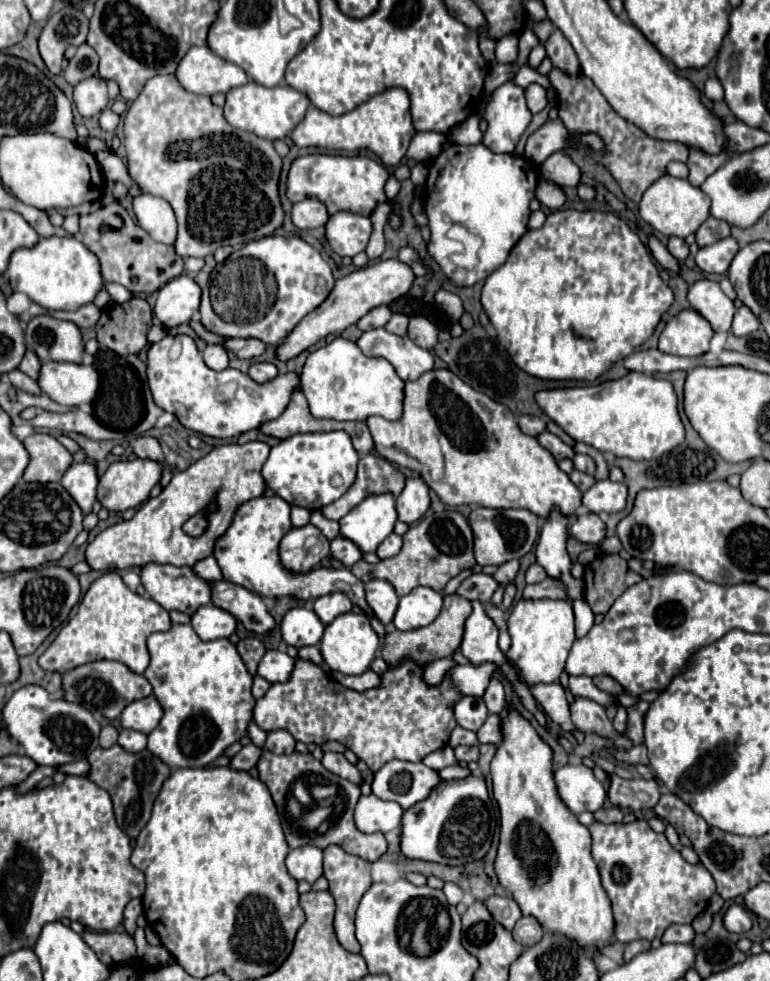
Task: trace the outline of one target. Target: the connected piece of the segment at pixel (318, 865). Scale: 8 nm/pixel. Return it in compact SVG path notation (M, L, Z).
M300 846L288 852L286 868L292 878L316 882L322 876L322 850L316 846Z

